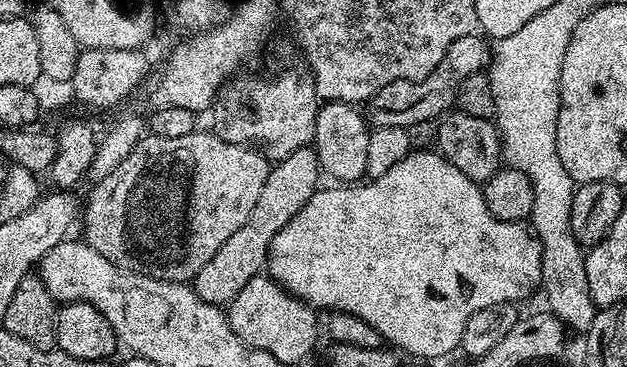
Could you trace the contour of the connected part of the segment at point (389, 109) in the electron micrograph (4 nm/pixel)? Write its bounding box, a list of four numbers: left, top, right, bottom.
[367,34,491,127]

